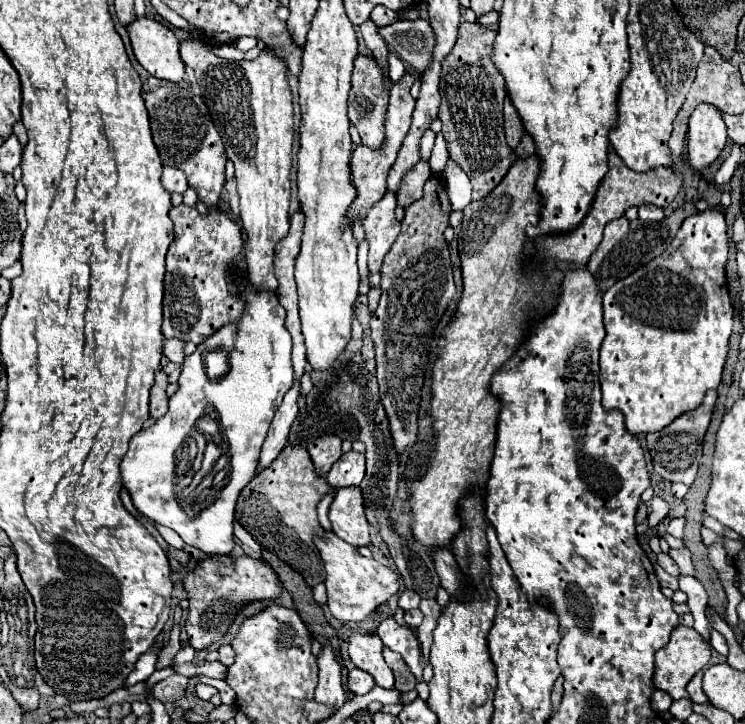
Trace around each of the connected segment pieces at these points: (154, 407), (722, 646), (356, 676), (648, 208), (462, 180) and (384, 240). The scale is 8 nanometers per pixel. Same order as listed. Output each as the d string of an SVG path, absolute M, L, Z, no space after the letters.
M158 369L156 371L156 381L150 389L150 415L154 419L160 419L168 411L166 387L168 387L168 375L162 369Z
M708 620L708 627L711 631L710 644L712 645L712 648L721 655L727 656L729 648L725 638L716 629L714 629L714 627L712 627L712 621L710 620Z
M352 669L348 673L348 687L350 687L350 691L354 695L366 695L374 685L376 685L374 677L364 673L364 671L360 671L360 669Z
M640 205L638 207L638 213L640 213L640 219L642 221L660 221L664 219L664 209L662 207L656 207L656 205Z
M452 159L446 161L446 169L442 173L442 181L444 181L444 187L450 195L450 203L456 211L462 211L472 199L470 199L470 193L472 193L472 185L470 185L470 179L468 175L464 175L464 171L460 169L460 165L456 165Z
M386 193L366 215L364 219L364 231L366 231L366 241L370 245L368 249L368 267L370 267L370 273L378 273L382 269L382 263L384 263L384 255L390 251L392 243L396 241L398 233L400 233L400 221L396 219L394 215L394 209L396 209L396 195L392 193Z

